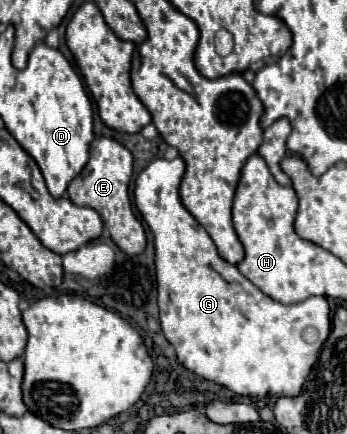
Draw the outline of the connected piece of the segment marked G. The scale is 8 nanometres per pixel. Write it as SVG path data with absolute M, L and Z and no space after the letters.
M178 156L174 160L154 160L152 164L148 164L140 176L136 178L136 190L134 190L134 202L140 210L140 214L144 216L146 224L150 226L152 234L154 234L154 244L156 244L156 282L158 282L158 308L160 308L160 324L162 324L162 332L166 336L166 340L176 348L176 356L180 360L180 364L184 364L188 370L192 370L194 374L206 378L206 380L212 380L228 390L232 390L234 394L240 394L240 396L254 396L254 398L264 398L264 396L298 396L302 392L302 386L312 370L312 366L316 364L318 360L318 354L320 354L320 348L324 344L324 340L328 338L330 334L330 306L328 306L328 300L324 296L310 296L308 300L304 302L298 302L298 304L280 304L272 298L268 298L266 294L262 294L260 288L256 288L248 278L244 278L240 274L240 270L234 266L234 264L228 264L224 258L220 258L218 250L216 250L216 244L212 242L212 238L208 236L208 232L196 222L196 218L184 208L182 200L180 200L180 180L184 176L184 170L186 170L186 164L184 160Z

